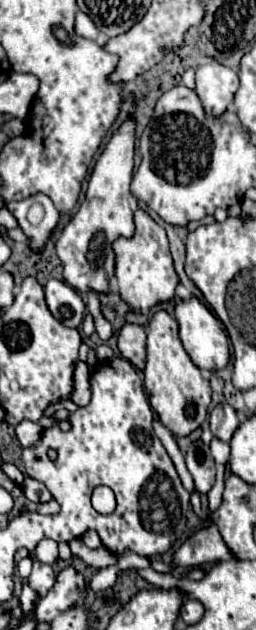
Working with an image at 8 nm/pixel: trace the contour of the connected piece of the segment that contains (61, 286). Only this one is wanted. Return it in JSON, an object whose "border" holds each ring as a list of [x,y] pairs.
{"border":[[[48,279],[44,285],[46,291],[46,303],[52,315],[66,327],[78,327],[84,319],[86,305],[80,297],[80,293],[70,287],[66,281],[60,279]]]}

